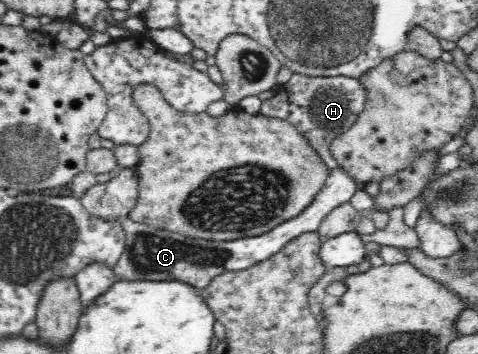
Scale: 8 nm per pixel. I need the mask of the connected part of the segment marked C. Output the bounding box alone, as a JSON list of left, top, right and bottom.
[112,166,360,288]

